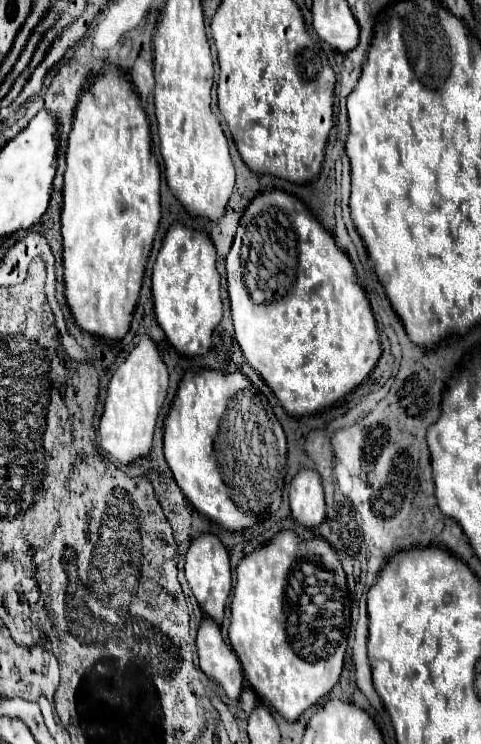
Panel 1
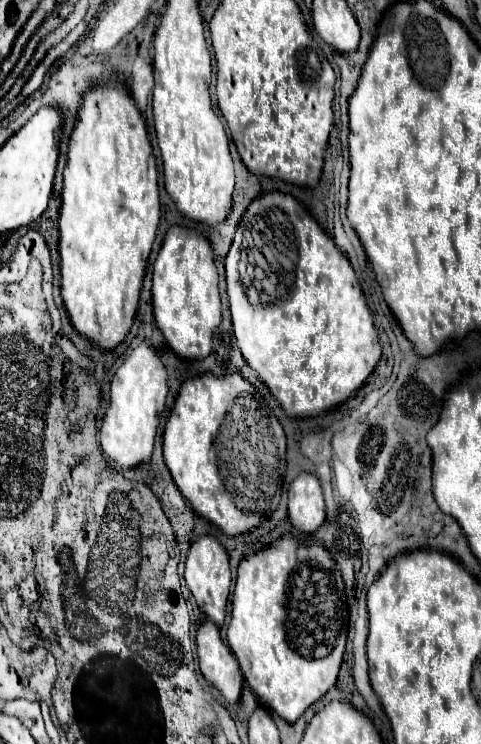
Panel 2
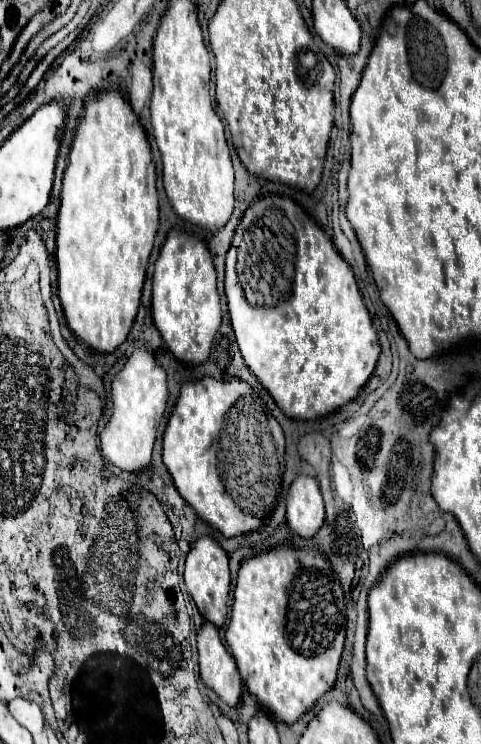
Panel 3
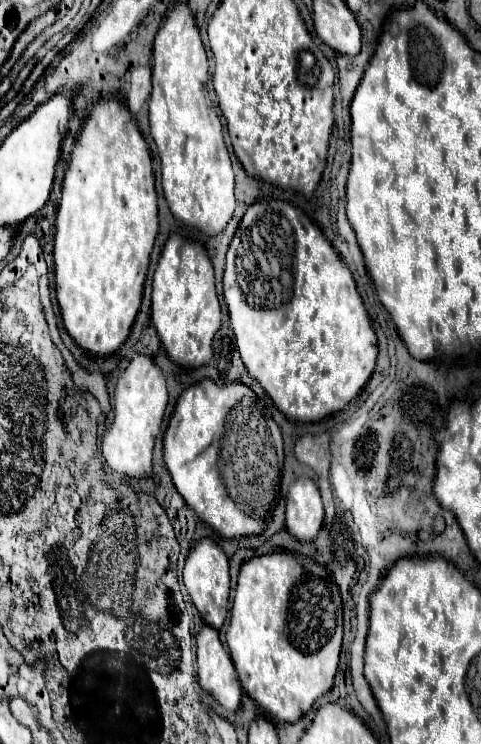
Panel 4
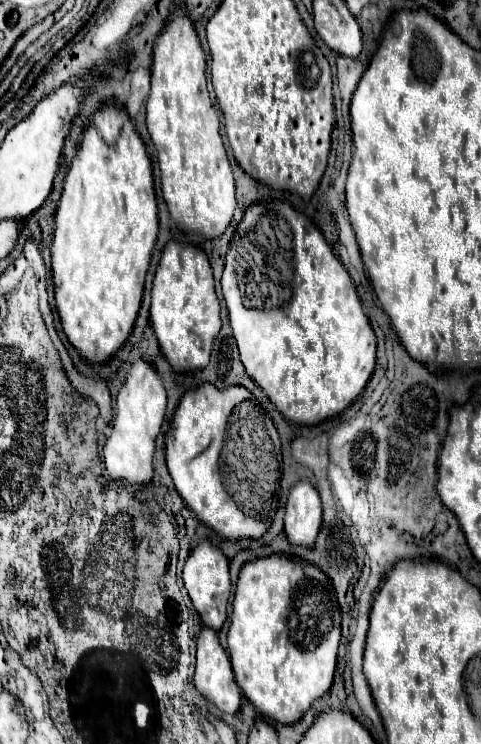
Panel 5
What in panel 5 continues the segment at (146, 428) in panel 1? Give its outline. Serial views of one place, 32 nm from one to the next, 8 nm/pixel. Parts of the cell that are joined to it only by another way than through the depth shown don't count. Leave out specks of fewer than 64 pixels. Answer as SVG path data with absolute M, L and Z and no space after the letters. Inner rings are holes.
M144 360L134 362L124 386L118 392L112 432L106 438L102 450L104 468L112 480L122 480L132 486L142 486L152 482L154 476L152 458L156 448L156 436L164 422L164 414L166 414L166 390L162 386L162 378L158 376L152 364Z

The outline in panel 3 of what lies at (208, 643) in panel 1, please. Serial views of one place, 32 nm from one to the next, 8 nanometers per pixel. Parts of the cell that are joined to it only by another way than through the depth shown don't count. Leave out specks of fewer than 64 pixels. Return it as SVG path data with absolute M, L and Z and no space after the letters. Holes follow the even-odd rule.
M204 622L198 632L198 666L204 686L212 688L222 702L228 706L236 706L240 702L242 680L238 676L238 668L220 642L218 628L210 622Z

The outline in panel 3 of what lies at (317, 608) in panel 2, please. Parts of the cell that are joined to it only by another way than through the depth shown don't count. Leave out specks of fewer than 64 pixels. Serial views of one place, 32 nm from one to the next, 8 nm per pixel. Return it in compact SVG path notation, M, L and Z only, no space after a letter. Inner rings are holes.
M280 544L270 552L242 562L234 590L232 616L226 630L226 644L236 660L242 682L248 692L258 698L260 708L274 718L292 724L334 686L344 648L344 624L344 594L328 560L324 560L318 550L302 552L288 544Z

